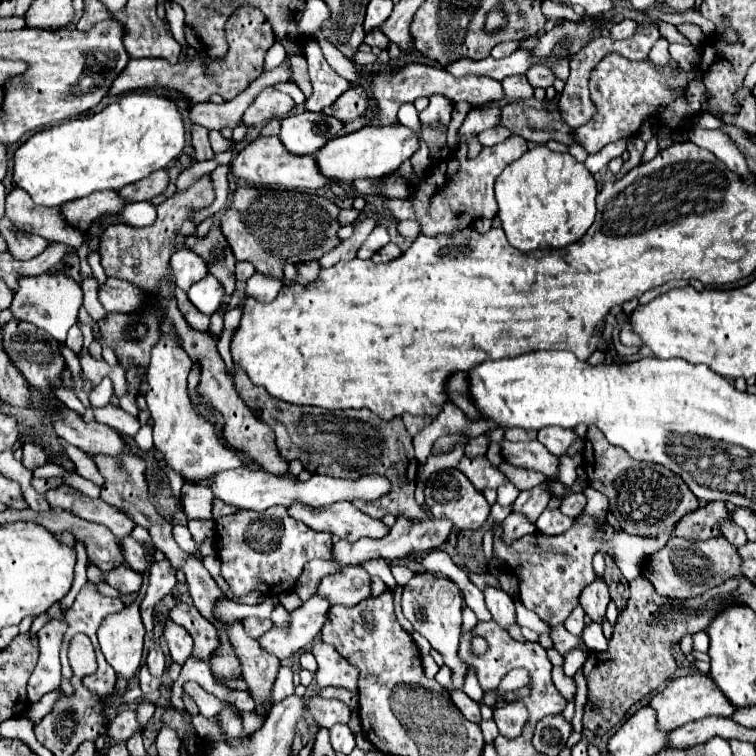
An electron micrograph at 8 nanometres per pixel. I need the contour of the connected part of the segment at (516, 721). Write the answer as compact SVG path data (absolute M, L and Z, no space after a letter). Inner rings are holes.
M514 701L510 705L504 705L494 711L494 721L498 725L500 735L506 739L516 739L520 737L526 721L528 721L528 709L524 701Z

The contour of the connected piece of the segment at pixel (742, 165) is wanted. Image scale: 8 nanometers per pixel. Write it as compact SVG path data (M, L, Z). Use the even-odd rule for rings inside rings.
M694 127L694 129L688 131L688 139L692 143L696 143L698 147L704 147L704 149L712 151L722 163L726 163L728 169L740 173L742 177L748 175L748 165L746 165L744 155L740 153L736 143L722 129L706 131L706 129Z

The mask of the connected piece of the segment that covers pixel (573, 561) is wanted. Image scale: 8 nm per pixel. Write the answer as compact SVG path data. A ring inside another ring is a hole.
M578 517L574 519L572 527L560 535L546 535L546 533L532 533L524 535L512 543L504 543L502 537L502 525L494 527L494 553L492 557L500 559L504 563L504 569L518 577L520 587L520 601L526 609L534 611L542 621L546 621L552 631L550 637L554 641L554 649L558 649L562 655L566 655L572 647L576 647L578 637L570 635L564 629L566 617L572 613L572 609L578 605L580 591L594 581L592 560L598 552L609 555L616 562L622 575L632 581L640 575L642 561L646 561L648 555L656 553L666 545L672 531L658 531L654 537L642 537L626 535L622 531L616 531L608 521L598 521L594 517Z

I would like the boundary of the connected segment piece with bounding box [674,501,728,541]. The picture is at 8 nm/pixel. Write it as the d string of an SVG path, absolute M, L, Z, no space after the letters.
M712 501L706 507L700 507L696 513L690 513L688 517L684 517L684 521L680 521L680 525L676 525L674 537L700 539L700 541L716 537L716 535L720 535L716 521L724 519L726 515L728 515L728 511L726 511L724 503Z

